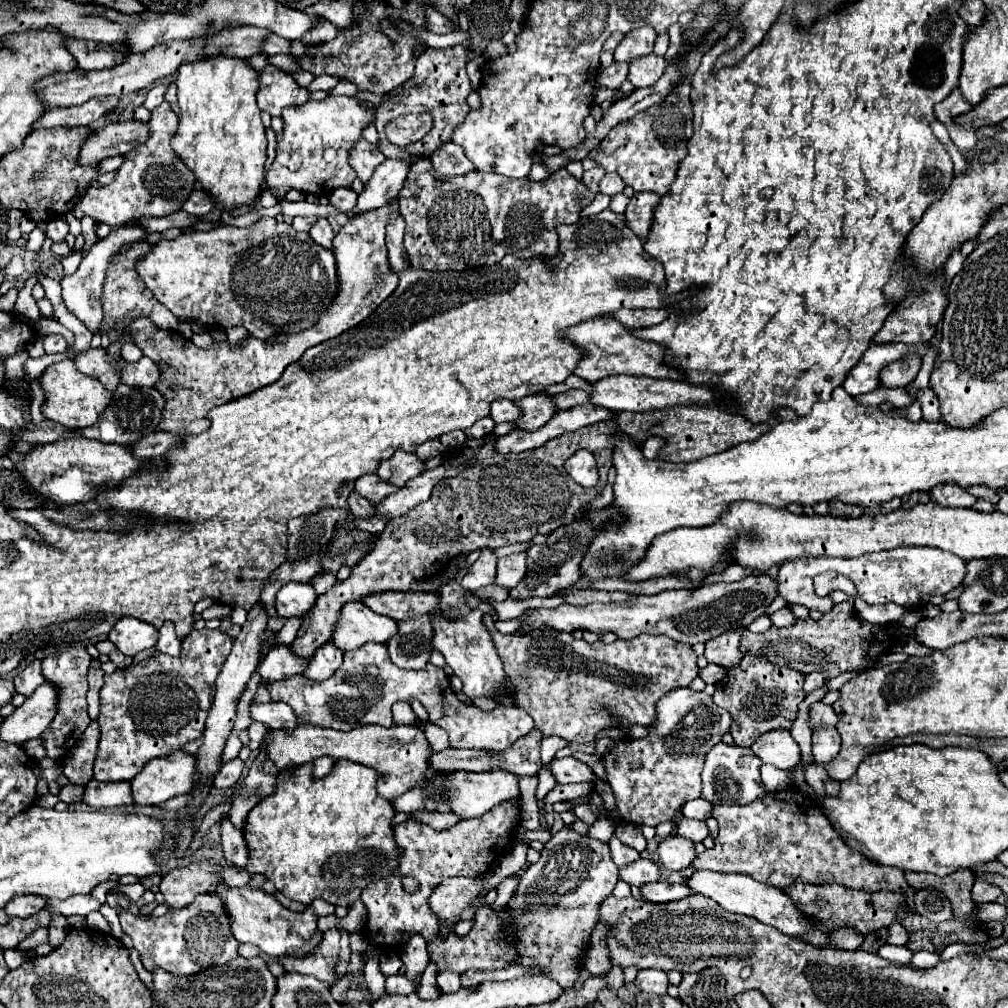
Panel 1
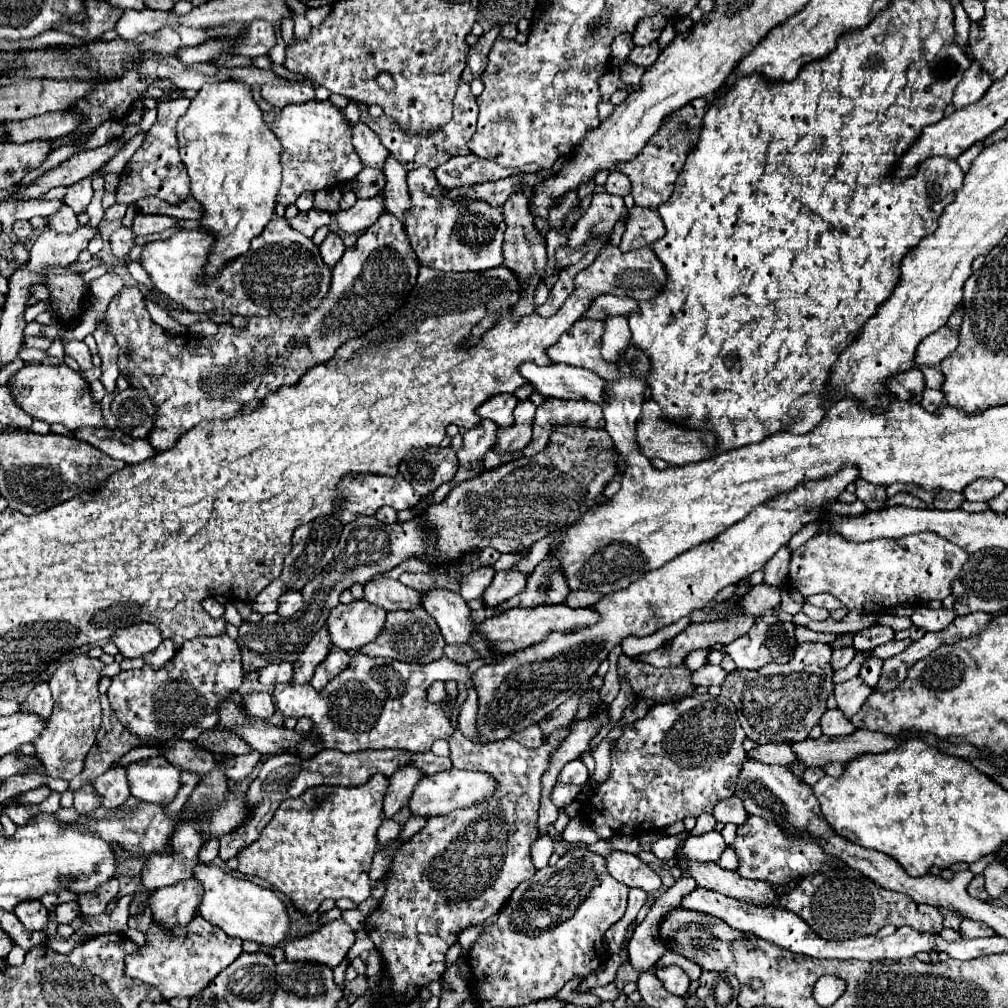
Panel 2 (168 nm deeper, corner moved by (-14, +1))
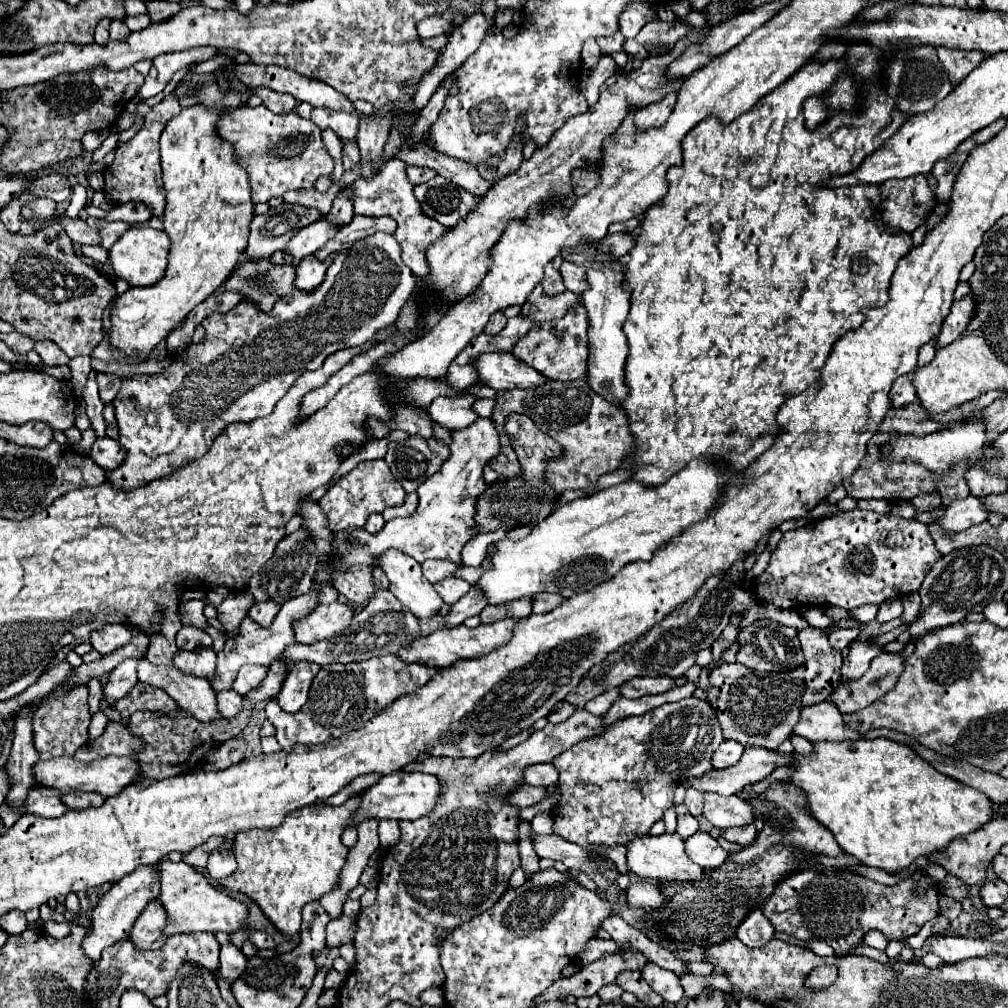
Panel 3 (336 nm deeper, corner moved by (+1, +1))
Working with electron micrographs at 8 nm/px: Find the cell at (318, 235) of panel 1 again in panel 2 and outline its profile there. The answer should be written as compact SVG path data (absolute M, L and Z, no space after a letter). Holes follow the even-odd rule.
M329 231L319 249L321 249L323 261L325 261L329 267L333 267L333 265L341 259L341 255L343 255L343 251L345 251L345 243L341 241L341 237L339 237L337 233Z

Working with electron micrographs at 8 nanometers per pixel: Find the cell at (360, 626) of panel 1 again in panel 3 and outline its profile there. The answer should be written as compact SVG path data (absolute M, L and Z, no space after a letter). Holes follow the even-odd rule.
M338 601L330 605L318 605L308 617L304 617L304 621L296 621L296 641L310 645L330 639L334 633L340 633L350 625L352 615L354 611Z

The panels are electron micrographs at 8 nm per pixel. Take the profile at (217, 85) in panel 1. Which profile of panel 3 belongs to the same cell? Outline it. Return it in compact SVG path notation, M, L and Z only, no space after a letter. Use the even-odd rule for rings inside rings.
M202 105L182 109L172 121L168 121L160 137L162 155L162 179L166 191L166 211L162 217L164 233L170 239L170 253L166 275L152 287L130 287L126 293L118 295L110 313L110 331L104 333L110 347L122 351L126 357L146 361L154 347L166 339L174 329L184 325L188 313L212 293L216 293L222 283L232 275L232 269L240 263L240 255L248 243L248 229L254 217L254 203L250 199L248 173L240 169L234 161L234 147L222 141L216 133L216 121L222 113L206 109Z

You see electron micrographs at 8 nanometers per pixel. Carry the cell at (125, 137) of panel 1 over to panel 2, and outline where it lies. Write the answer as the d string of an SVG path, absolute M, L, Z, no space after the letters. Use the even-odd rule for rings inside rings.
M115 137L103 147L81 151L81 153L73 155L71 159L63 161L61 165L57 165L55 169L43 173L39 179L35 179L35 183L25 193L13 193L11 199L37 199L53 187L59 187L59 185L69 187L69 185L81 181L83 177L91 175L93 171L101 169L107 161L111 161L111 157L115 157L115 153L119 149L123 149L123 145L125 145L125 141L121 141L121 137Z

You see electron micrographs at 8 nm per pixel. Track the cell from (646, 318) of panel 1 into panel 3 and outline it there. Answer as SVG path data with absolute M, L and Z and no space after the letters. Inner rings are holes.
M536 285L536 289L530 293L526 303L522 305L520 313L534 323L544 323L544 321L564 317L566 309L574 307L576 303L580 303L578 295L574 295L570 291L564 291L564 293L550 297L550 295L544 295L542 285Z

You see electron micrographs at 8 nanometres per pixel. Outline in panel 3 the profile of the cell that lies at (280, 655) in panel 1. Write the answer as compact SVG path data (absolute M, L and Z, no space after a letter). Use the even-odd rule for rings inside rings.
M242 665L232 689L240 695L246 695L250 689L254 689L266 677L266 671L268 669L262 665Z

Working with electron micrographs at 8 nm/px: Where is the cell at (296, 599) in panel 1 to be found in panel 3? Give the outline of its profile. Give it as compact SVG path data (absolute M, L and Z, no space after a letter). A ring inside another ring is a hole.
M264 601L264 603L254 603L248 615L250 615L252 621L256 621L260 627L266 629L268 625L272 625L272 621L274 621L274 617L276 617L278 611L280 611L280 605L278 603Z

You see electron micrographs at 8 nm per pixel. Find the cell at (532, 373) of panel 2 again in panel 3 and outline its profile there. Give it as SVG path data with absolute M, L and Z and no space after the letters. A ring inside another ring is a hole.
M482 353L472 359L480 381L496 391L506 389L532 389L546 379L532 367L516 359L512 353Z

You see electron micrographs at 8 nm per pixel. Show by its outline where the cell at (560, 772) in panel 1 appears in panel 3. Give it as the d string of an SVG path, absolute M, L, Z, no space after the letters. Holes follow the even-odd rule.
M552 763L530 765L528 769L524 769L524 783L536 785L536 787L548 787L548 785L554 785L556 781L558 781L558 771L554 769Z

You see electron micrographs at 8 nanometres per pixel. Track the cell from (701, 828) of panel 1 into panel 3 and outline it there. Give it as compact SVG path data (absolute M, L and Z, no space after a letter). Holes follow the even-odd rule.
M690 813L678 817L678 829L676 829L676 833L678 833L682 839L688 839L688 837L694 835L696 831L698 831L698 821L696 821Z

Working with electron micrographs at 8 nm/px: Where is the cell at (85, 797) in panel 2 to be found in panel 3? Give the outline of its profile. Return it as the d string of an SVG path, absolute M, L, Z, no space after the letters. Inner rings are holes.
M32 787L28 791L26 803L24 803L28 813L42 815L42 817L60 817L68 809L60 801L60 791L58 789L44 789L44 787Z

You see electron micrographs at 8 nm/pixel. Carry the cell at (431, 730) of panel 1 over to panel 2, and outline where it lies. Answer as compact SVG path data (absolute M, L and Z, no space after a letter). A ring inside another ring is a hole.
M457 728L451 739L451 761L457 769L475 769L493 775L501 789L477 807L457 809L447 817L431 817L427 825L415 833L407 843L401 845L395 855L389 873L385 875L385 895L377 911L367 917L367 935L373 939L375 947L385 957L385 971L391 975L391 989L395 1003L411 1003L423 985L433 979L441 979L445 973L445 953L457 941L457 935L471 927L481 925L487 917L495 915L503 903L511 897L513 889L535 875L531 863L531 843L537 839L537 809L541 797L541 775L547 769L549 755L567 737L567 729L557 729L539 749L527 749L513 739L477 745L461 735Z

